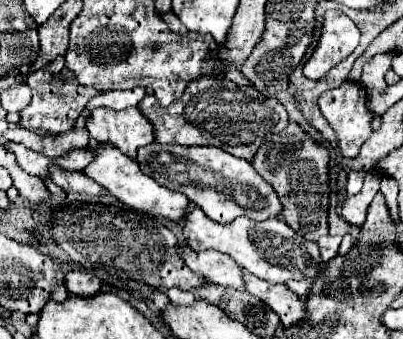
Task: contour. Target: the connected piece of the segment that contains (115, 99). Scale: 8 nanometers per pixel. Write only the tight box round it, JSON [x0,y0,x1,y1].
[75,88,145,128]

